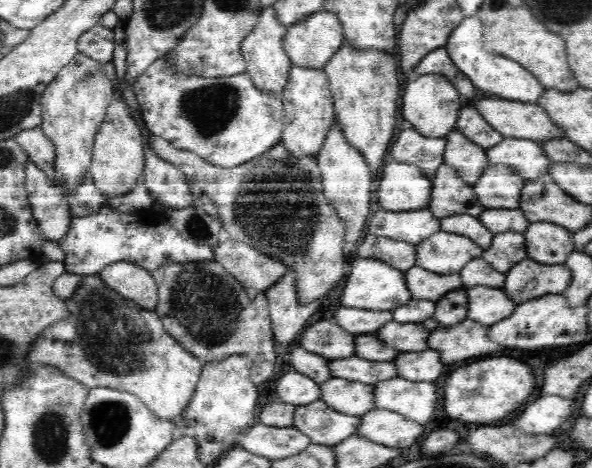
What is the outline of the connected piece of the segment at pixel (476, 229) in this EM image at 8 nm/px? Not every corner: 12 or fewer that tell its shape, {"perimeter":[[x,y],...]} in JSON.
{"perimeter":[[469,214],[441,220],[441,229],[453,231],[489,248],[495,235]]}

